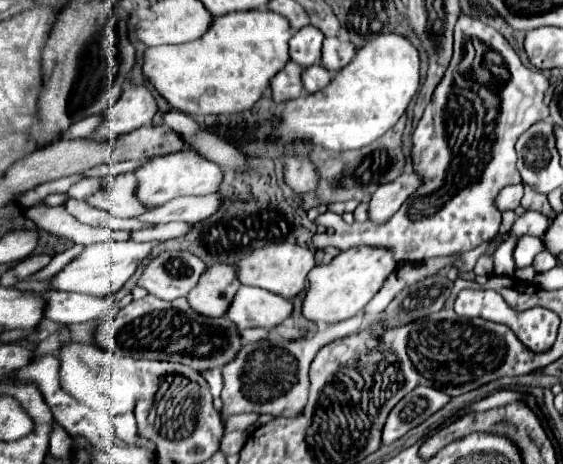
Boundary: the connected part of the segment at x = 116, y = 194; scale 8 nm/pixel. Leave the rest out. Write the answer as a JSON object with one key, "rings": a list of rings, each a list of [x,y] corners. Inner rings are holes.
{"rings":[[[126,173],[126,175],[118,175],[108,185],[108,189],[88,197],[86,201],[92,207],[104,209],[112,215],[120,215],[122,219],[130,219],[130,217],[138,217],[138,215],[150,211],[136,199],[136,189],[138,189],[138,181],[136,181],[134,173]]]}

